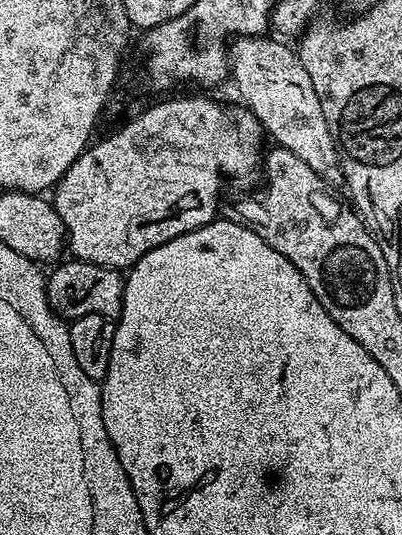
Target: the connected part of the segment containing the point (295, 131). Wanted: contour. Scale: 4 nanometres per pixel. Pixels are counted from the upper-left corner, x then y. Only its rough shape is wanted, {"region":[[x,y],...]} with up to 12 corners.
{"region":[[237,38],[229,76],[275,146],[327,186],[342,168],[297,52]]}

